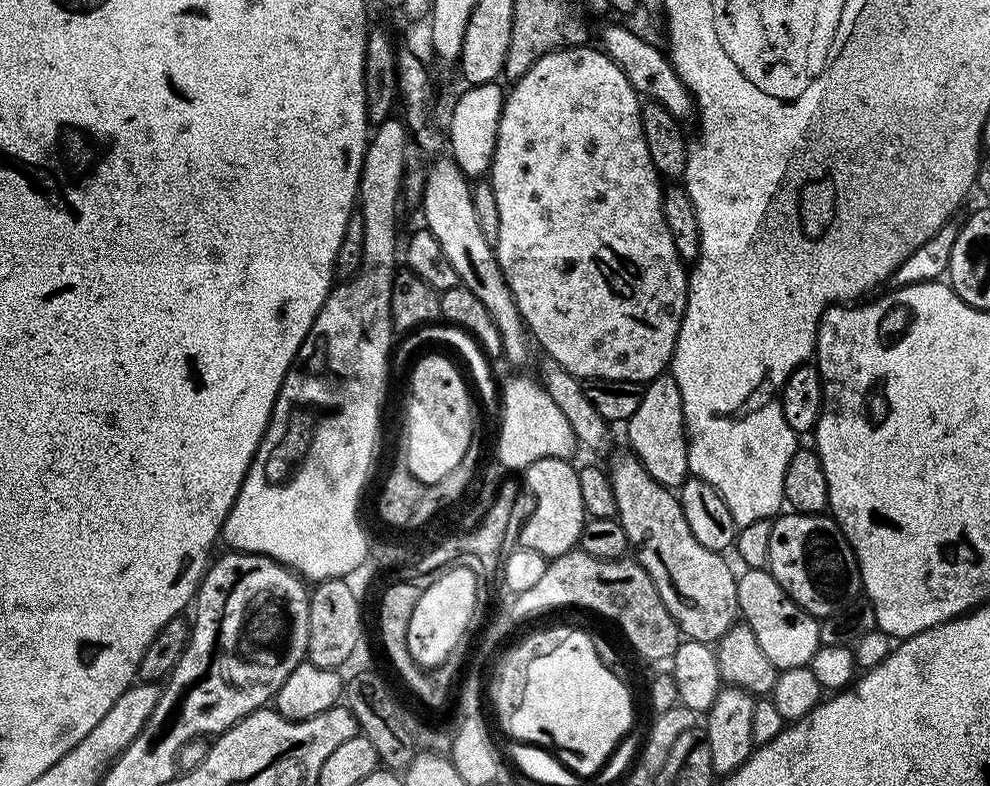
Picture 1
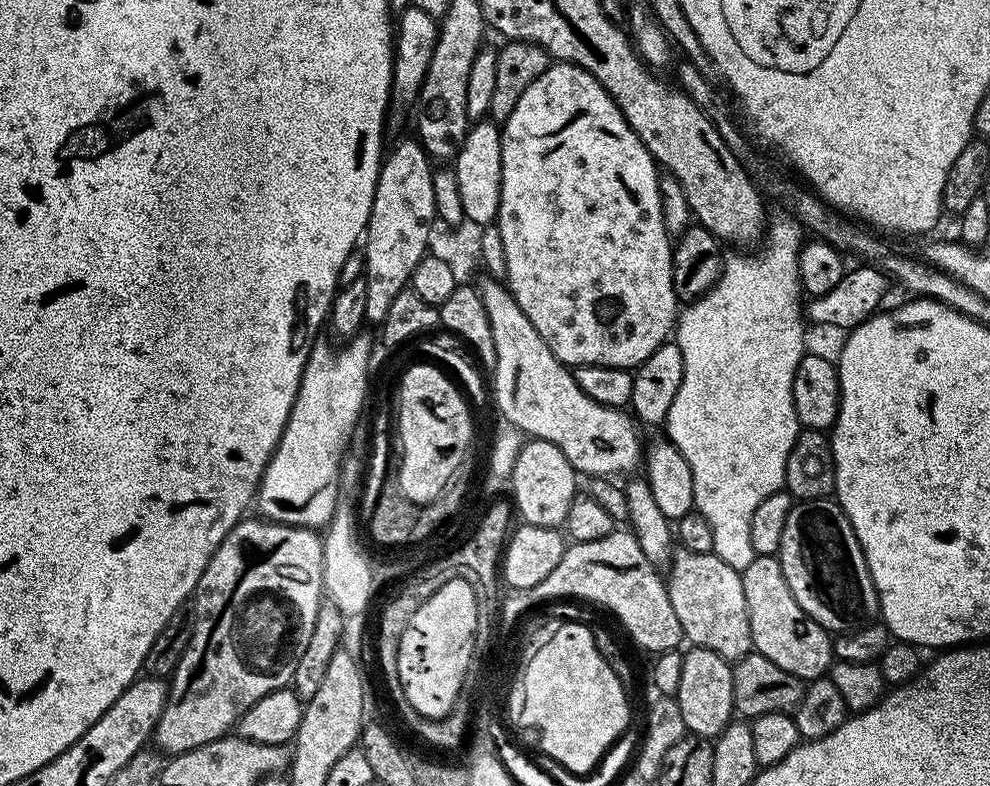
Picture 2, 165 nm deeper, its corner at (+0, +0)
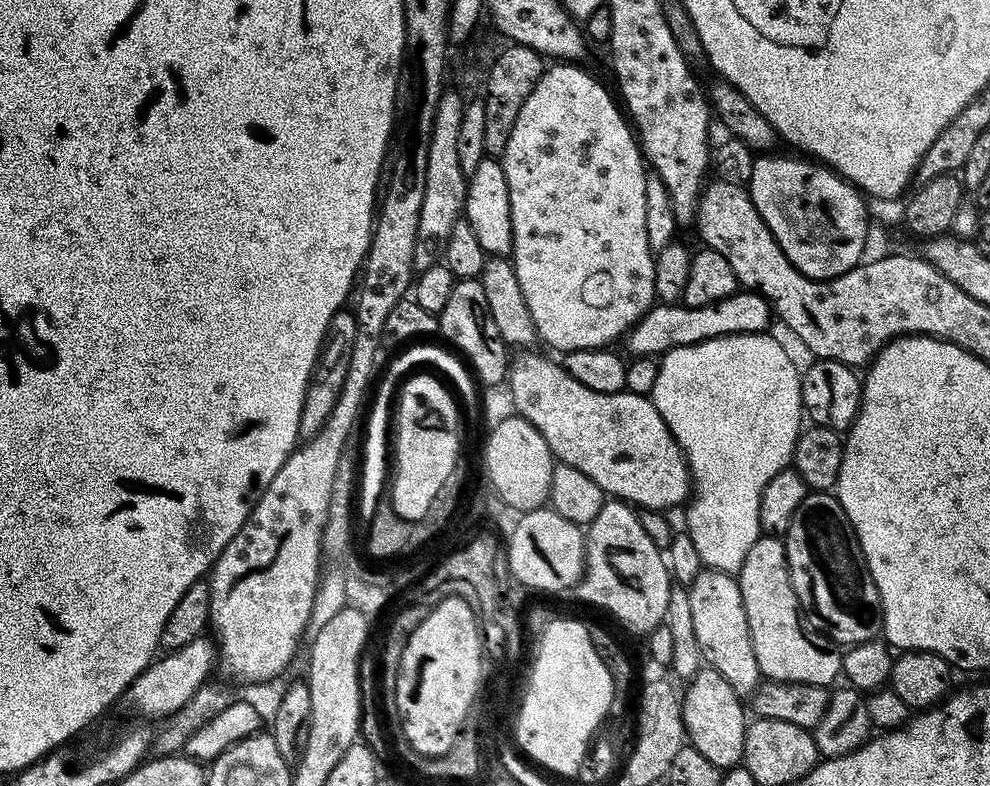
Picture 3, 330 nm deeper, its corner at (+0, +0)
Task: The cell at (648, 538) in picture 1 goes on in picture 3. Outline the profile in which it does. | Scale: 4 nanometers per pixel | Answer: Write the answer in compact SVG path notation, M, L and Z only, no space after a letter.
M705 570L694 578L694 582L687 585L689 594L691 617L694 622L694 635L700 647L703 663L709 668L718 670L726 682L734 688L742 698L751 697L762 682L758 658L754 658L754 642L750 642L750 626L746 622L746 606L742 606L742 590L739 579L730 572L714 572Z

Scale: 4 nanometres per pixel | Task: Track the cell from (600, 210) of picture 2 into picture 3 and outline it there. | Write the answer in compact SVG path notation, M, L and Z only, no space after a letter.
M556 62L542 74L538 86L526 98L526 106L510 130L510 142L502 157L506 186L510 190L510 218L512 219L512 251L510 259L522 285L522 295L526 297L526 306L530 309L530 318L534 318L536 335L545 340L560 354L574 350L590 350L615 345L615 340L627 337L628 331L642 319L657 303L654 290L654 244L648 237L648 176L646 161L640 145L626 119L625 113L618 107L613 93L603 88L586 69L572 62Z

